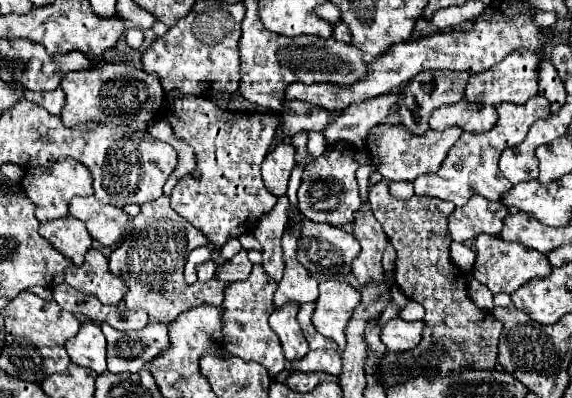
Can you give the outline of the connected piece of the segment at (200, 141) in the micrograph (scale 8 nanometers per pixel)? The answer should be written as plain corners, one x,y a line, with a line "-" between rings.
172,90
164,94
162,110
158,116
164,118
172,126
174,136
178,140
182,140
194,148
194,156
196,156
194,172
200,172
198,178
194,176
194,172
180,178
172,190
172,196
170,196
172,208
182,218
186,218
192,226
200,228
204,232
204,236
208,238
208,244
192,250
188,256
188,262
186,262
184,276
186,276
188,284
194,284
196,282
196,266
200,262
210,260
214,250
220,248
226,240
238,238
242,234
250,234
252,228
256,228
260,216
274,208
278,198
264,188
262,178
260,178
260,164
270,150
270,144
276,136
276,128
278,128
282,116
276,112
260,112
260,110
256,110
256,112
228,112
204,96
192,96
192,94
180,94
180,92
174,92
174,96
172,96

